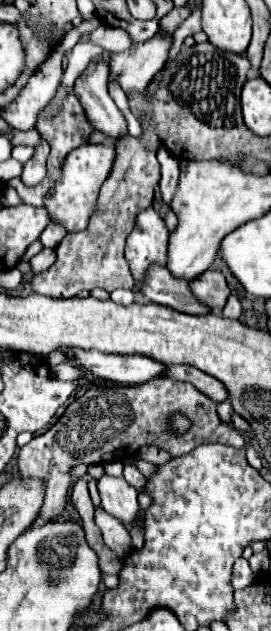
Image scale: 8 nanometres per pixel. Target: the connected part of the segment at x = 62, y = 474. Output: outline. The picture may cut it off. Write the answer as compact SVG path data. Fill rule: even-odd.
M167 377L149 381L147 385L111 385L87 389L65 409L61 419L47 433L33 437L18 451L17 466L20 476L23 479L41 479L45 483L43 507L33 525L41 525L45 521L61 521L69 501L69 469L79 463L93 465L123 461L125 451L129 459L135 457L137 451L145 445L165 449L167 453L171 453L171 457L187 455L203 443L223 443L235 449L243 449L243 435L235 431L235 427L223 423L215 407L217 403L199 393L191 383L181 383ZM175 413L181 413L191 421L191 429L183 435L177 435L169 425L169 419Z

